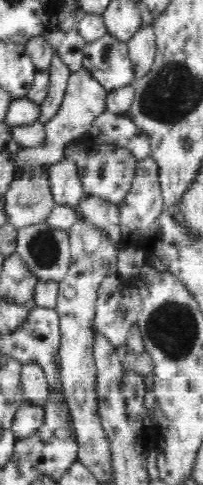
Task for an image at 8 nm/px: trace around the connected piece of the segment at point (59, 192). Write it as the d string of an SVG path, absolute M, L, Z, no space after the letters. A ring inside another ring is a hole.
M64 159L48 168L49 185L56 204L76 207L87 196L75 162Z

